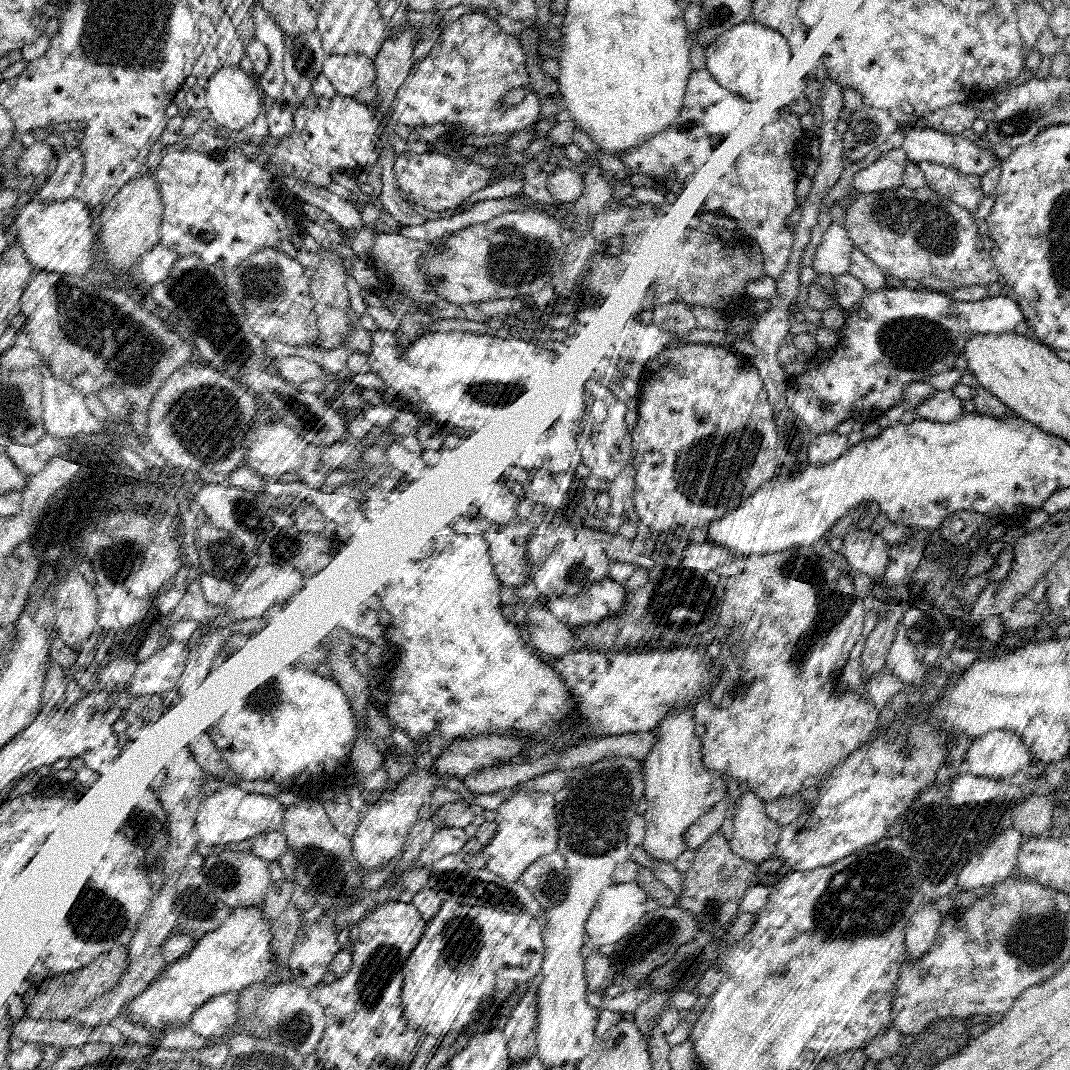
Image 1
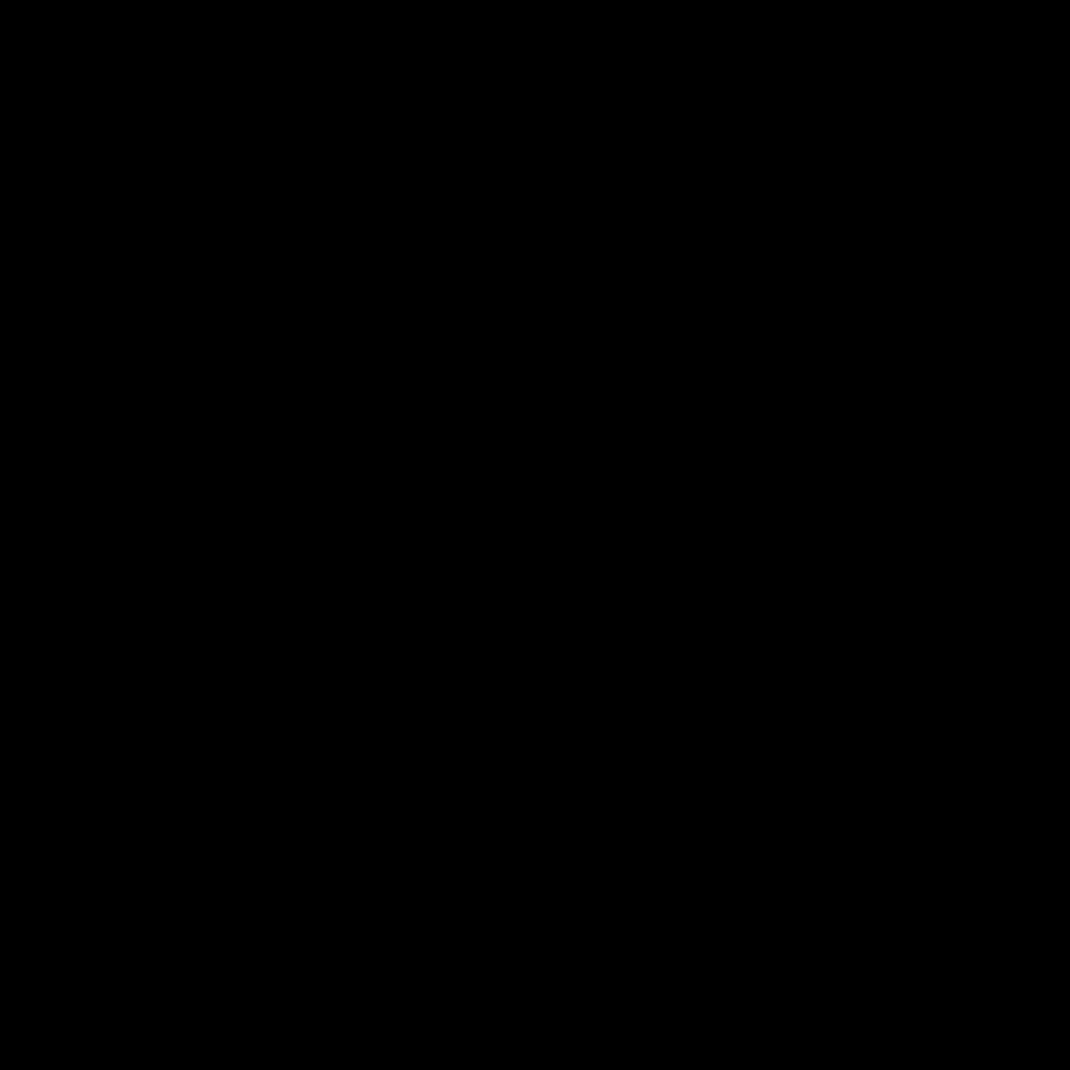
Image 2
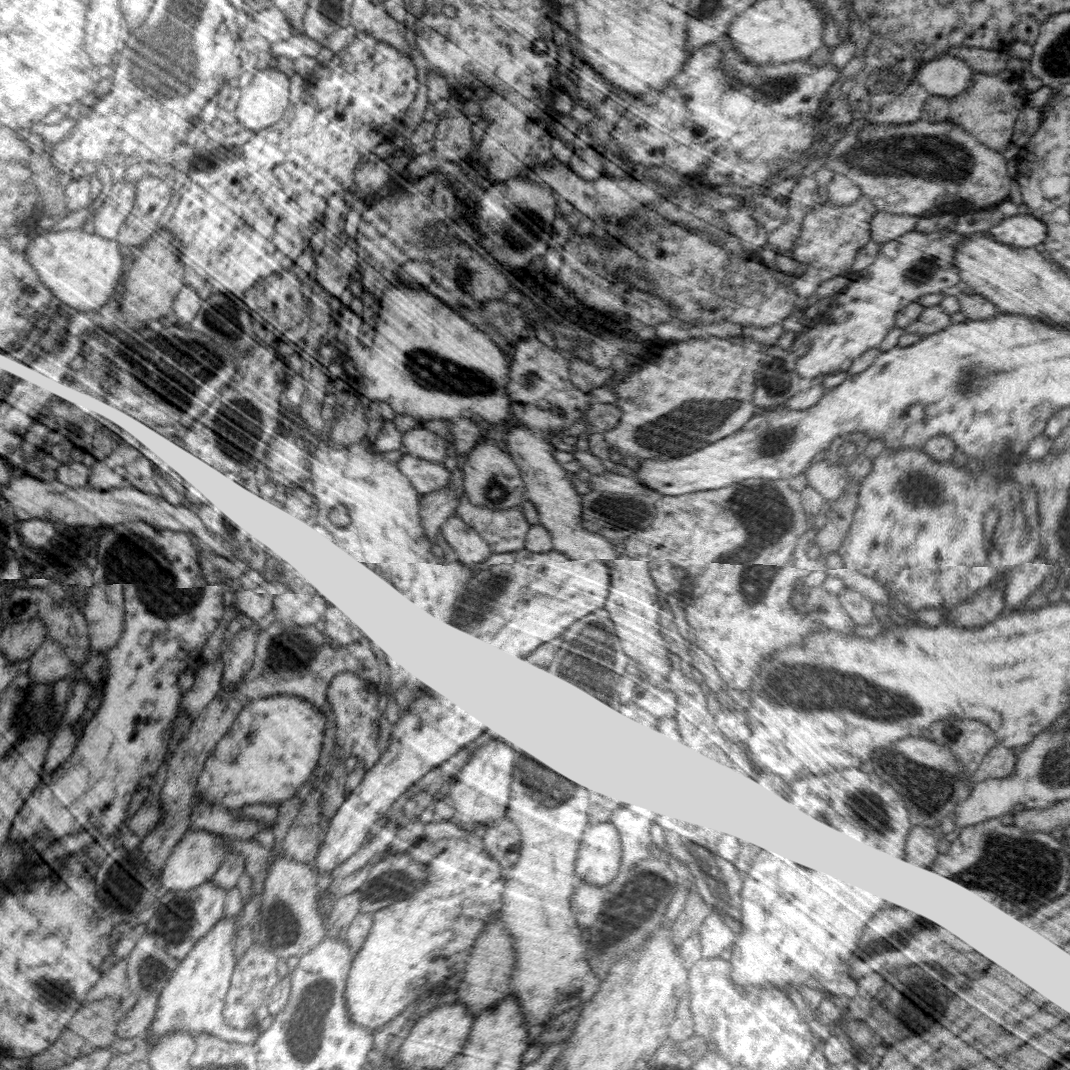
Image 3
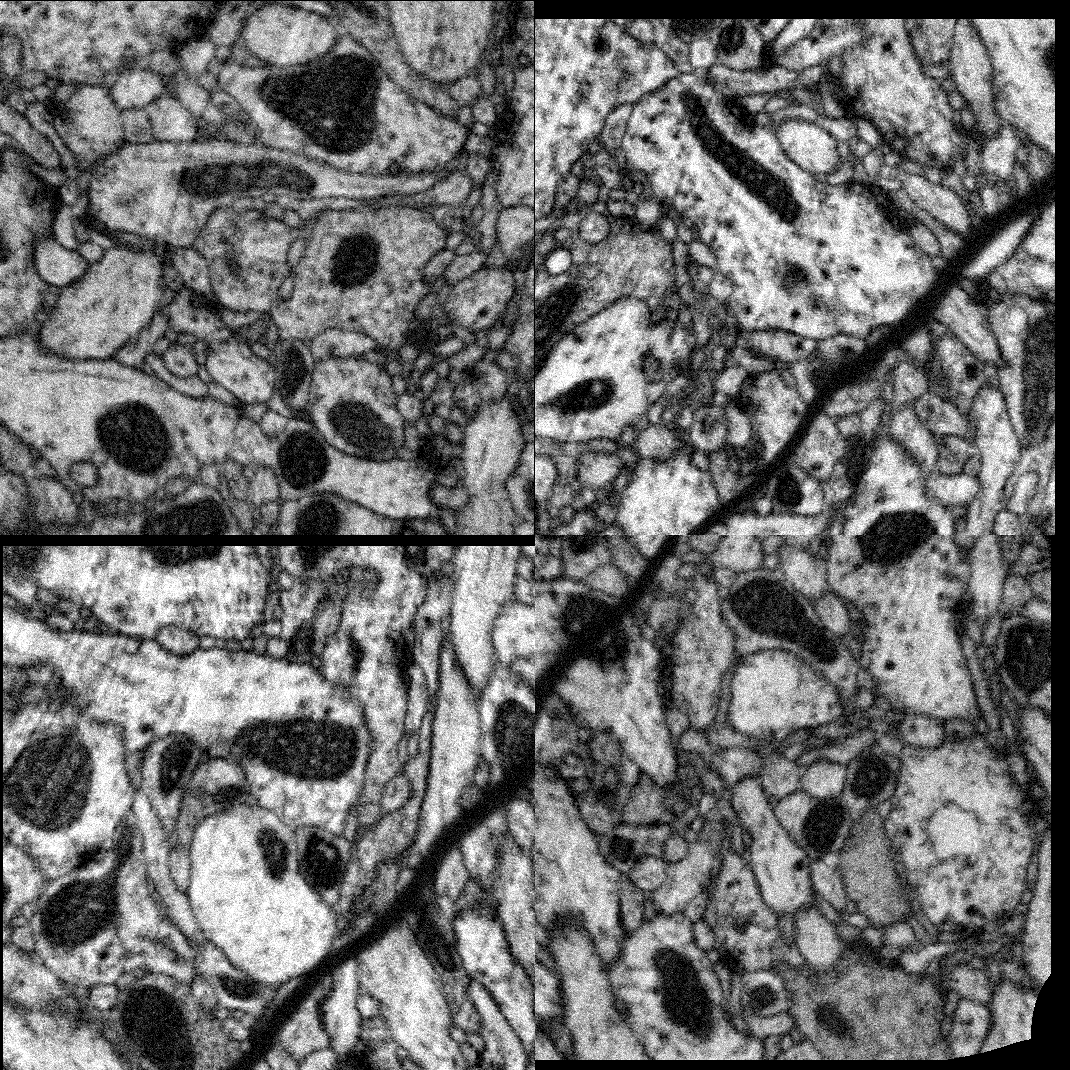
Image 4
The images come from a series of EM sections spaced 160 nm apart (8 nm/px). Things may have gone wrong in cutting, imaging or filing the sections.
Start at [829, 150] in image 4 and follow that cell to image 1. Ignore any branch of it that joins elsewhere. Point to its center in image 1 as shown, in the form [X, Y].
[231, 100]

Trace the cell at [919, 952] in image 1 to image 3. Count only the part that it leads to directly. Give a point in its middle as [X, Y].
[921, 849]

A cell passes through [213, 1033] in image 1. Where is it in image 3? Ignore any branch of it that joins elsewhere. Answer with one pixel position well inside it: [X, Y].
[169, 1059]

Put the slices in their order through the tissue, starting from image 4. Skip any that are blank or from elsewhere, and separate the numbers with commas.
4, 3, 1

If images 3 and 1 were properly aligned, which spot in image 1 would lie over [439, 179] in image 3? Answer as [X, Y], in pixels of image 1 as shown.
[433, 223]

